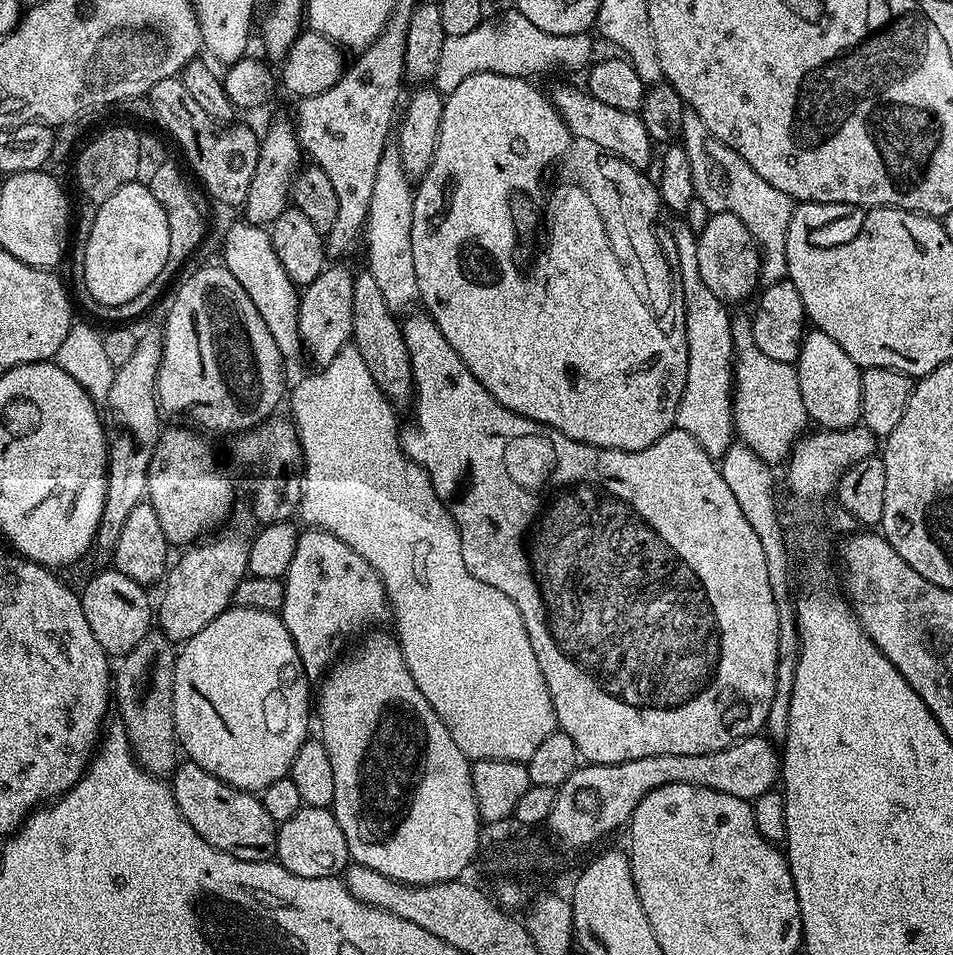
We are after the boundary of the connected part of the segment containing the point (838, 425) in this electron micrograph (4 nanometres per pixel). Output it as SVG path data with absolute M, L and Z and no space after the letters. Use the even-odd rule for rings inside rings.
M816 329L805 333L795 368L809 419L825 431L855 427L862 416L861 368L829 335Z

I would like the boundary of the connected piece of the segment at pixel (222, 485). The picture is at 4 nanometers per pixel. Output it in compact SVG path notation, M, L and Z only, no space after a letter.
M172 428L169 432L167 429L161 435L148 470L146 500L154 506L162 534L166 534L172 546L187 546L209 535L219 529L233 511L231 478L216 469L212 452L204 445L205 437L188 428Z

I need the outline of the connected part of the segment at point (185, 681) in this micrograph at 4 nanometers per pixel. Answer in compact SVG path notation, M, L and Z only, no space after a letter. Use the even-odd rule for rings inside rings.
M229 606L222 614L218 614L218 618L214 618L214 622L210 622L210 626L202 626L202 630L198 630L198 634L194 634L194 638L183 641L182 647L176 654L172 717L176 727L176 738L183 755L185 752L188 755L185 757L191 763L202 766L204 772L217 776L220 781L228 785L229 789L253 794L263 792L266 786L270 786L270 782L278 782L278 778L291 773L294 754L298 754L304 741L309 739L308 684L310 684L310 677L304 672L302 658L298 658L298 646L294 646L294 638L290 638L290 630L286 630L284 620L280 615L266 610Z

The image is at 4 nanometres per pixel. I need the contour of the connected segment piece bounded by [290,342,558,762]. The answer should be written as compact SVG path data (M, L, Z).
M349 342L330 358L328 364L323 365L313 376L308 376L305 380L300 380L296 385L291 385L290 400L292 396L291 419L294 421L296 435L300 437L300 451L302 453L302 473L304 472L304 481L300 484L300 504L298 500L298 512L305 520L305 525L321 528L323 532L334 534L354 554L362 554L370 566L382 578L382 586L388 595L388 606L391 619L396 619L396 631L394 636L400 645L406 666L410 670L410 678L422 690L422 695L430 706L442 718L446 730L450 730L450 738L458 742L458 750L468 757L469 761L478 760L518 760L527 762L534 754L538 746L551 736L552 732L557 731L556 715L554 714L554 702L550 702L550 690L546 690L546 678L542 678L542 670L538 670L538 658L534 658L534 646L530 646L530 638L526 634L526 626L522 622L522 614L518 614L518 606L502 594L494 586L486 586L462 562L462 542L458 534L458 526L454 518L448 513L448 508L440 501L438 494L434 494L434 486L430 482L427 472L419 464L413 462L405 454L400 446L400 437L398 435L398 423L396 424L397 409L388 401L383 390L374 382L374 374L370 374L370 366L366 366L366 358L358 354L356 345Z

